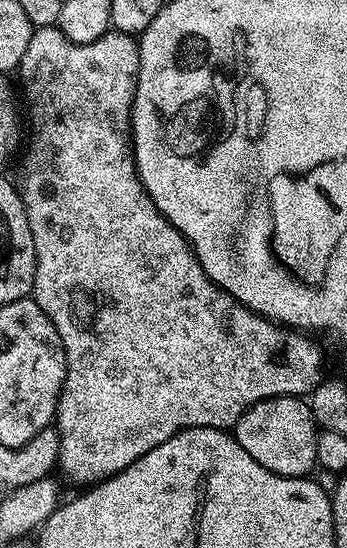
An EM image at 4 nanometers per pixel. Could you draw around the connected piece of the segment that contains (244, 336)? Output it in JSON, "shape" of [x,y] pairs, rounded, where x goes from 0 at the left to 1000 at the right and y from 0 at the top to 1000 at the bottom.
{"shape":[[[164,47],[153,51],[101,53],[95,69],[84,73],[84,86],[72,91],[72,106],[61,106],[49,126],[49,139],[66,144],[66,168],[78,173],[78,190],[89,195],[89,226],[101,232],[89,241],[89,265],[78,270],[78,286],[66,292],[66,323],[49,328],[55,358],[66,363],[66,374],[78,385],[84,420],[95,427],[95,449],[101,451],[101,524],[95,527],[95,544],[112,553],[118,566],[130,566],[141,588],[153,588],[153,595],[164,595],[164,609],[176,609],[176,624],[182,626],[187,653],[193,655],[193,688],[182,699],[182,715],[170,721],[170,745],[159,752],[156,765],[173,796],[170,847],[210,874],[242,876],[242,885],[251,887],[271,885],[291,876],[305,876],[314,869],[334,869],[340,861],[360,858],[383,843],[395,843],[395,836],[429,828],[429,821],[441,821],[441,814],[464,814],[464,807],[499,799],[499,792],[527,788],[536,781],[674,783],[680,770],[695,763],[695,755],[706,755],[706,748],[718,748],[741,734],[772,730],[790,723],[882,724],[916,706],[937,686],[931,684],[931,650],[919,644],[916,631],[908,630],[902,622],[882,620],[882,617],[873,615],[882,611],[873,611],[865,604],[841,602],[824,595],[807,595],[761,578],[735,575],[735,571],[718,568],[706,557],[692,555],[686,547],[674,547],[648,529],[637,529],[625,524],[591,500],[591,493],[579,485],[571,467],[553,460],[550,449],[539,443],[536,434],[458,389],[452,376],[441,369],[441,361],[429,361],[418,339],[401,330],[401,314],[389,308],[389,279],[378,276],[378,257],[372,254],[378,245],[378,195],[383,193],[383,179],[389,177],[389,141],[398,139],[398,135],[401,77],[386,64],[323,55],[305,58],[291,69],[280,69],[280,77],[225,80],[222,77],[199,77],[199,69],[187,69],[187,62]]]}

